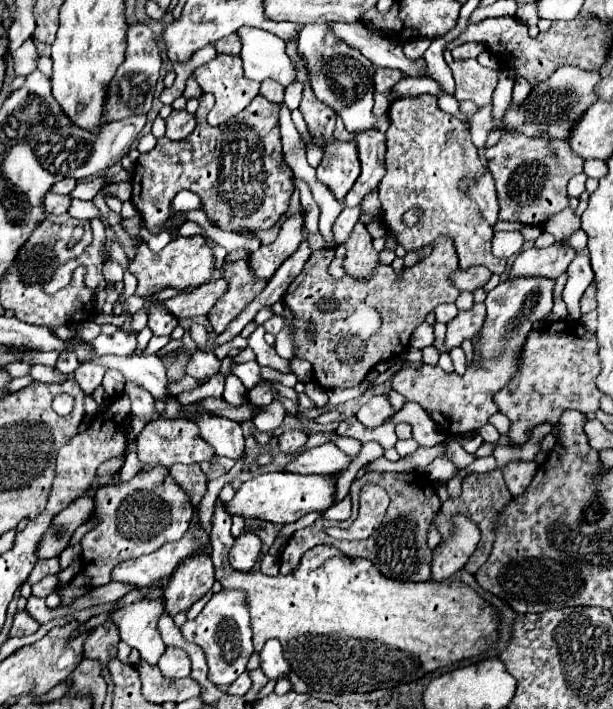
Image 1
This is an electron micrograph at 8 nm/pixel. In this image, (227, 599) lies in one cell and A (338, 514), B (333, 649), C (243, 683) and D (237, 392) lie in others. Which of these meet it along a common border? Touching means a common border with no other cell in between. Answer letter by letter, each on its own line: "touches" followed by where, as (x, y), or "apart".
A: apart
B: touches (247, 610)
C: touches (237, 677)
D: apart

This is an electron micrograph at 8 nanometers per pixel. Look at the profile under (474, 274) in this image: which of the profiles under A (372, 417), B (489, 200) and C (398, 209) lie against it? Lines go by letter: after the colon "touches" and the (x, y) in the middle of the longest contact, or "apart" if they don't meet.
A: apart
B: apart
C: touches (477, 265)

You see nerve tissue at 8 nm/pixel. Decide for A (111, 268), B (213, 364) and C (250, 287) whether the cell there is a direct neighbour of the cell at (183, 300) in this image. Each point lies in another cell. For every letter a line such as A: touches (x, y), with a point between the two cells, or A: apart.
A: apart
B: apart
C: touches (219, 295)

